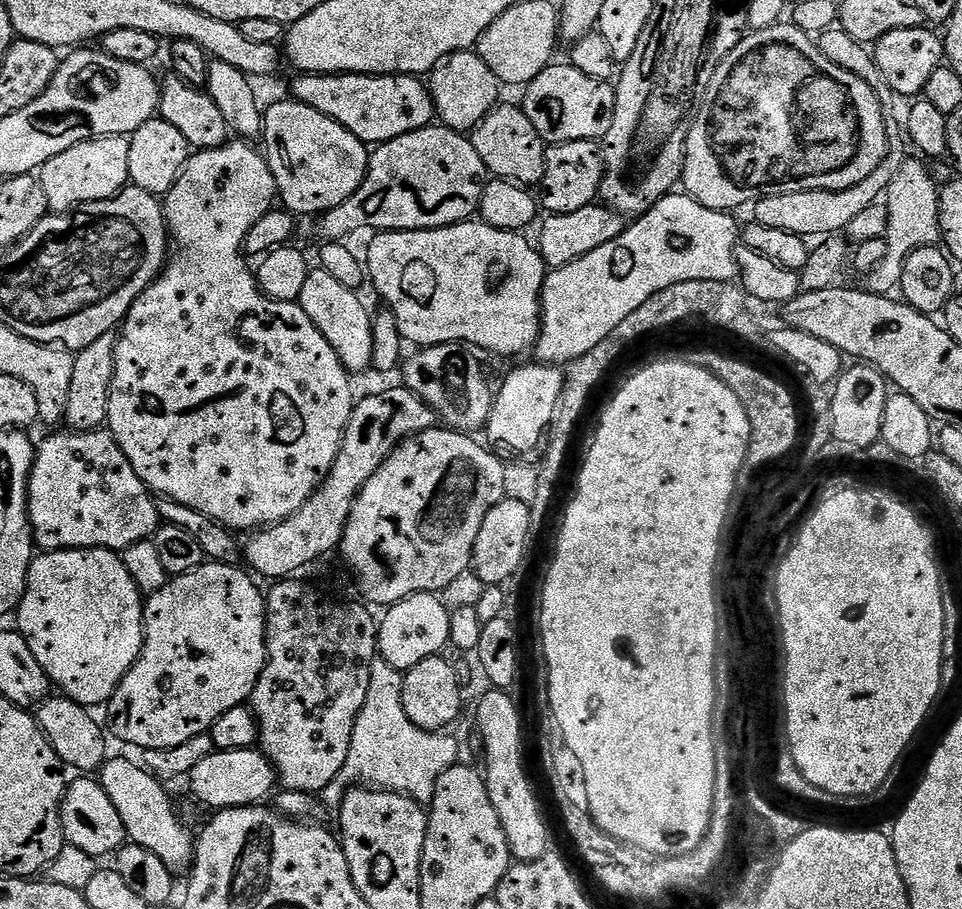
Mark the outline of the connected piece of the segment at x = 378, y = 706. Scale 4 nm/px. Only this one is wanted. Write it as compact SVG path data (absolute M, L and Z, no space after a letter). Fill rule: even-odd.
M377 658L372 664L370 690L366 690L366 702L354 722L354 734L350 738L350 754L346 758L342 770L334 778L334 782L330 782L330 786L326 786L323 792L319 793L319 803L321 800L326 807L332 808L332 810L339 809L348 789L353 785L371 786L373 789L389 792L402 792L405 796L421 802L431 802L434 798L434 788L438 786L438 778L442 778L442 774L446 770L450 770L458 763L459 756L456 755L459 754L460 748L456 745L454 737L444 736L448 734L443 731L427 732L414 726L414 722L410 722L410 718L406 718L406 710L402 706L403 689L402 672L395 669L394 666L390 666L389 662Z

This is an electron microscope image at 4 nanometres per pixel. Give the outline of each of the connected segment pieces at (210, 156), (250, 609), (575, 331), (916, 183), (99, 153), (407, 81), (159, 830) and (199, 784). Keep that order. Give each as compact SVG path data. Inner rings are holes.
M229 142L221 148L193 151L188 157L184 172L176 179L176 185L163 197L164 221L168 224L168 235L171 243L175 247L177 244L180 249L177 252L175 249L173 261L136 299L134 306L130 306L119 329L106 428L112 433L118 446L122 446L122 454L130 458L130 466L134 466L138 478L142 478L144 485L157 497L182 502L182 506L190 506L190 510L198 510L198 514L206 514L206 518L217 520L226 528L263 530L302 510L302 506L306 506L308 500L323 487L324 480L338 458L340 447L344 444L344 431L354 407L353 377L342 366L338 354L334 354L334 346L330 346L330 342L322 338L322 330L318 330L318 326L310 322L306 310L302 310L296 302L270 299L265 292L260 291L260 286L256 283L256 273L250 264L248 268L249 261L242 255L244 239L246 234L250 234L258 218L273 211L278 193L274 174L263 151L256 149L255 152L253 145L248 142L236 143L240 144Z
M205 562L193 572L171 577L158 594L147 597L144 648L106 705L112 719L110 732L113 737L116 735L124 744L133 744L136 750L182 746L182 742L190 742L190 738L211 733L214 722L218 722L226 710L234 710L234 706L247 705L251 701L254 686L268 661L266 596L255 582L236 564Z
M669 194L663 196L651 210L644 213L643 216L635 217L625 227L624 233L618 238L614 238L614 242L606 242L606 246L598 246L598 250L590 250L590 254L586 254L582 258L578 258L561 268L551 269L545 275L544 288L540 291L540 337L538 337L534 345L534 353L536 352L535 359L539 363L551 364L553 366L567 366L572 361L582 358L586 354L590 354L590 350L594 350L594 346L598 346L598 342L602 342L612 332L617 331L618 326L622 326L630 318L630 314L634 314L634 310L653 303L659 292L666 290L670 286L678 286L678 282L732 282L737 279L736 250L738 247L738 224L736 228L736 220L732 217L735 215L702 206L693 196L687 194L676 195Z
M919 159L916 160L904 160L884 195L884 203L887 206L886 255L875 270L867 273L864 282L865 289L876 296L895 293L900 287L902 269L910 253L920 248L935 247L942 238L939 187L931 180L927 165Z
M103 136L97 140L87 140L78 146L70 146L62 154L50 158L38 175L42 190L46 190L49 213L70 212L81 204L108 200L117 196L123 188L129 187L130 146L127 136Z
M345 72L300 74L295 78L295 99L346 126L365 146L379 146L402 134L422 130L429 127L436 116L427 83L414 76L363 76L360 72Z
M124 756L105 760L104 767L98 773L102 790L114 802L114 810L122 817L122 826L126 826L128 840L142 846L173 870L187 869L194 859L194 832L180 821L176 808L172 805L172 796L165 785L157 780L152 773L140 767L135 759Z
M255 747L242 750L222 752L214 750L210 758L202 758L198 766L194 766L190 777L192 792L212 810L222 808L246 808L259 805L268 795L273 795L272 787L277 787L278 777L275 768L264 757L264 753ZM272 792L272 793L271 793Z

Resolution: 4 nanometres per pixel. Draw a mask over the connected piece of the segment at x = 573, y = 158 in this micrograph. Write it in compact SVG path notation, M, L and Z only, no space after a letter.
M579 140L553 144L546 151L544 176L538 185L538 204L545 213L574 214L582 206L597 203L604 177L604 149L597 141Z

